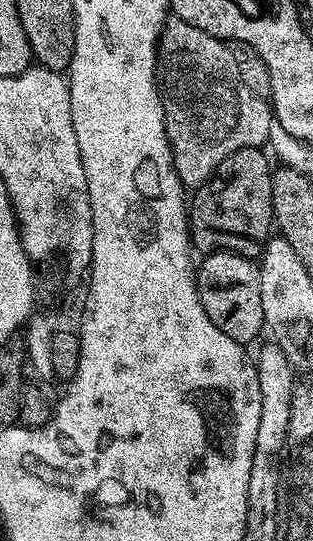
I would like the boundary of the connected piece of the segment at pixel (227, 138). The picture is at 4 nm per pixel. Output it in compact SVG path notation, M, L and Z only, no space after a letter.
M168 17L159 33L157 81L159 97L163 100L165 132L171 141L175 171L184 187L204 186L212 172L221 164L221 160L225 160L225 156L233 156L233 152L241 148L263 148L268 145L267 137L273 121L273 111L264 99L253 96L253 92L245 88L237 72L237 64L233 64L229 45L224 39L215 38L209 32L180 18Z

